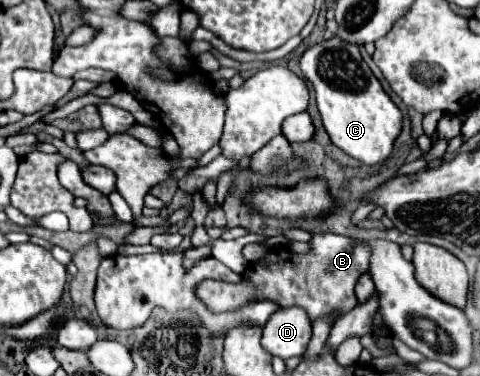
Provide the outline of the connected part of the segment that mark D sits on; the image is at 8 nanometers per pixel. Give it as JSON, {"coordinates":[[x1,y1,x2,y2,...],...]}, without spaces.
{"coordinates":[[280,308,264,326,262,346,282,360,302,356,312,336,312,324,302,308]]}

